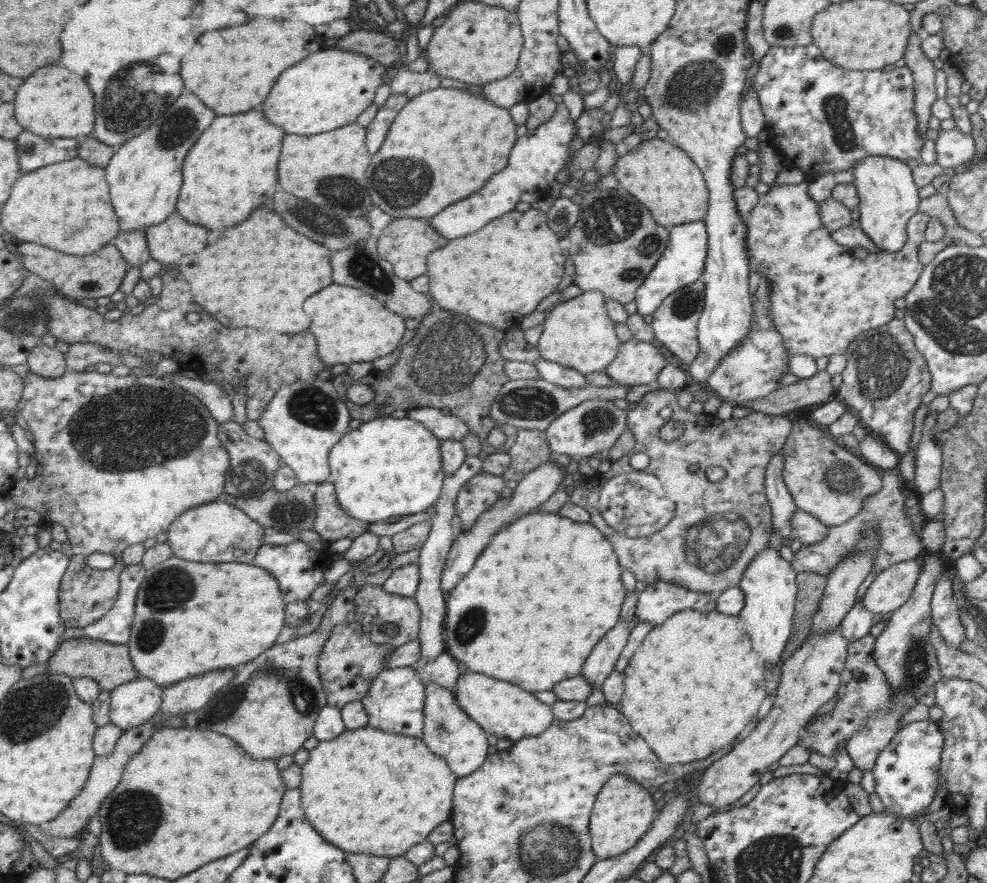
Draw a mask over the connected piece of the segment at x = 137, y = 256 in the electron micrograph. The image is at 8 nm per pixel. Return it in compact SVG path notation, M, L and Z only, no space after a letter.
M144 229L121 230L109 243L116 246L120 255L127 260L129 269L131 267L141 267L150 259Z

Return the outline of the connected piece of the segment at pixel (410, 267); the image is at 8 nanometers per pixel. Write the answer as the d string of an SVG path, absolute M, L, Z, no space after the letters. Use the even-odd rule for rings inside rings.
M394 218L377 237L380 257L390 262L395 274L410 281L427 274L427 256L433 250L446 246L449 239L430 225L429 218Z

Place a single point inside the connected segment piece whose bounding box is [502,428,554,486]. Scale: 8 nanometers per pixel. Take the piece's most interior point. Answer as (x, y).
(530, 450)

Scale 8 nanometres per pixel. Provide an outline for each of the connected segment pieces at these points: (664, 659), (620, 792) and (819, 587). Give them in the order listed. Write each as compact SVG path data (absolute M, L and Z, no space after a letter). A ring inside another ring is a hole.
M680 610L663 624L656 625L636 648L636 653L623 671L626 690L619 708L636 734L648 742L652 752L662 762L684 764L702 760L738 738L740 732L756 718L767 695L764 670L764 661L752 649L738 615Z
M620 774L604 784L604 790L600 790L596 798L594 810L591 810L588 826L592 837L592 850L598 859L620 856L636 846L636 842L648 832L650 824L655 820L657 810L654 802L660 793L659 786L645 789L634 779Z
M815 572L797 573L796 611L792 637L788 640L782 662L786 661L805 643L811 629L813 619L818 613L820 600L827 585L827 577Z

